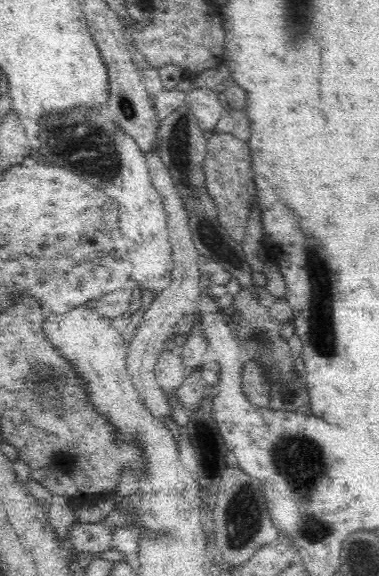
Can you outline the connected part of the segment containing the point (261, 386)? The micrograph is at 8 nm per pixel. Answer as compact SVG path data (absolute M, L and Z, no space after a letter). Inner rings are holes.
M247 359L242 364L242 390L249 402L257 407L267 407L271 395L269 395L269 383L263 375L263 369L257 361Z

